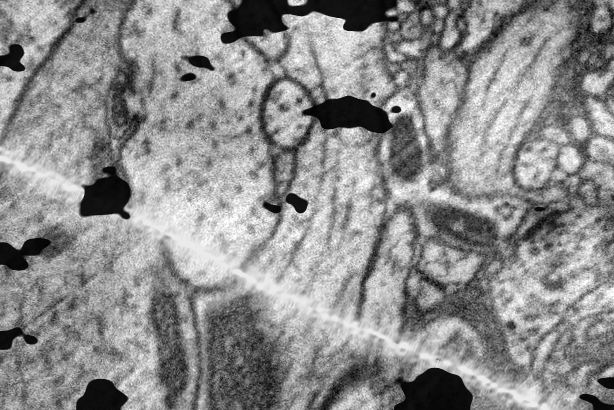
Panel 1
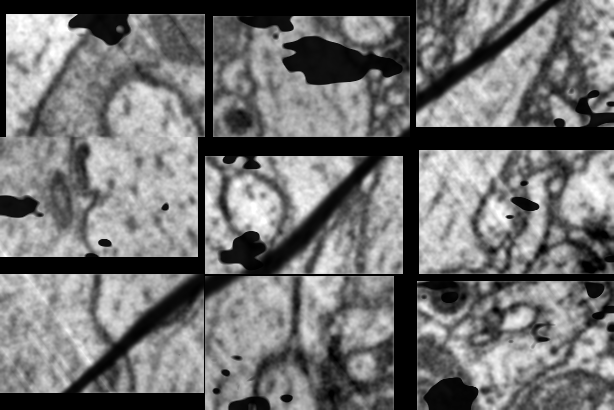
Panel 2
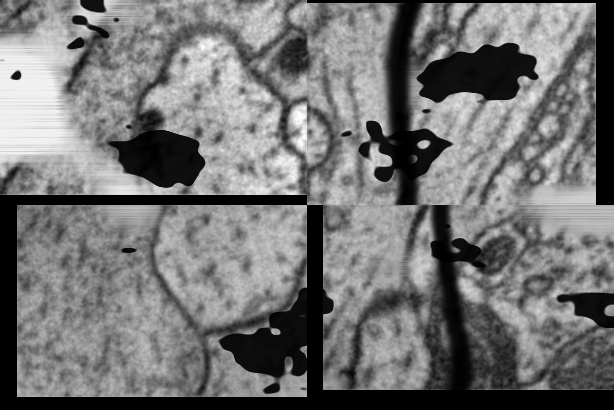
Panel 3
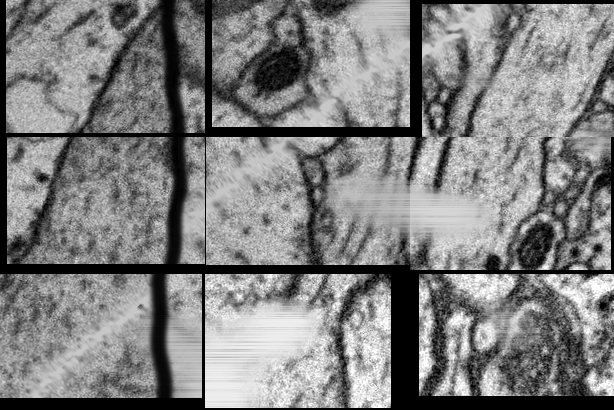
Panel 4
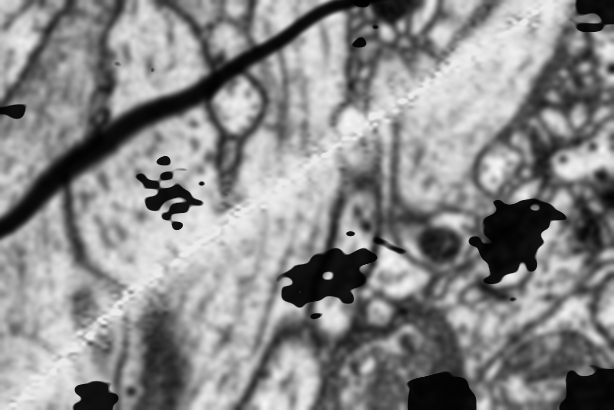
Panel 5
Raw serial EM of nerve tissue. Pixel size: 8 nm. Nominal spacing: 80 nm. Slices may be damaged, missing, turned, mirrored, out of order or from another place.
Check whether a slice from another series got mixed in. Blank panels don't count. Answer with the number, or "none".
none

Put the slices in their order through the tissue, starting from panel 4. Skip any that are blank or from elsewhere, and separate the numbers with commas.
4, 3, 2, 5, 1

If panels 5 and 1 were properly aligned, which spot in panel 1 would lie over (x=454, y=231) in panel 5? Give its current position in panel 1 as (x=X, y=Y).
(x=499, y=221)

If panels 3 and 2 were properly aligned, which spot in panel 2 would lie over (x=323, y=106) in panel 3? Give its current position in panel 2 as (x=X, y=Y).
(x=273, y=164)

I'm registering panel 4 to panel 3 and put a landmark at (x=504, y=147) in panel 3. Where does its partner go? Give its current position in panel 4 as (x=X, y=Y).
(x=572, y=121)

